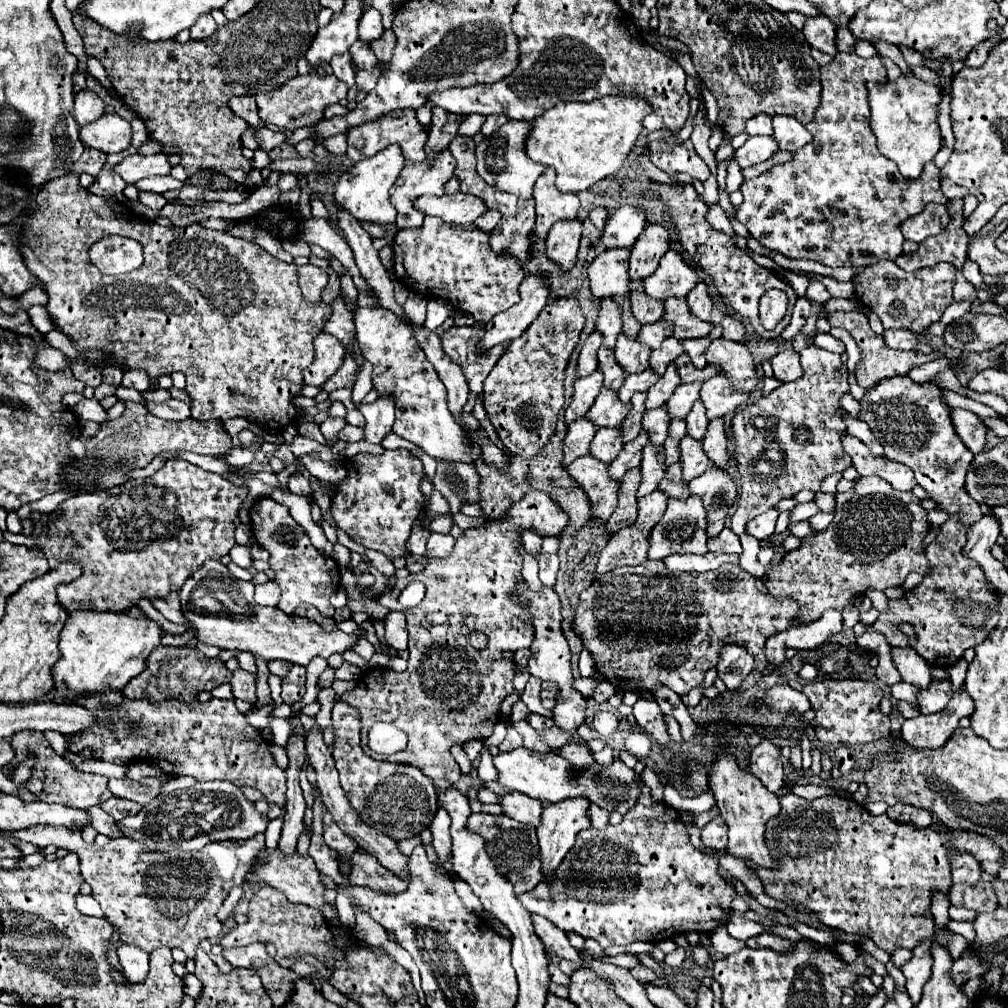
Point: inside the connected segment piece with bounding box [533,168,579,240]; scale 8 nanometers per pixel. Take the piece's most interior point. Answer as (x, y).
(552, 205)

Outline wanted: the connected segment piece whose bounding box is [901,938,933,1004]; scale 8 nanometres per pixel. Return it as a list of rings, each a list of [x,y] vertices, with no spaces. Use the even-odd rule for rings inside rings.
[[[929,938],[929,940],[923,940],[923,942],[913,950],[913,958],[901,966],[901,972],[903,972],[905,978],[907,978],[905,988],[907,988],[913,1004],[919,1004],[919,1000],[921,1000],[921,990],[923,990],[925,982],[927,982],[929,976],[931,976],[933,958],[931,958],[931,952],[929,952],[929,948],[931,948],[929,944],[931,944],[931,938]]]

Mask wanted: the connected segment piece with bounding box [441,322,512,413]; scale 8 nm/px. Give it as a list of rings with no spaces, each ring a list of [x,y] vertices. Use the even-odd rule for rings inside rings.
[[[475,322],[473,326],[453,326],[451,330],[443,332],[443,350],[449,358],[453,358],[457,364],[461,364],[463,372],[467,374],[469,384],[469,397],[463,410],[471,413],[473,404],[479,394],[478,389],[483,389],[483,381],[491,368],[497,364],[501,354],[505,354],[511,340],[499,344],[497,348],[489,348],[485,352],[479,350],[481,336],[485,334],[485,326],[481,322]]]

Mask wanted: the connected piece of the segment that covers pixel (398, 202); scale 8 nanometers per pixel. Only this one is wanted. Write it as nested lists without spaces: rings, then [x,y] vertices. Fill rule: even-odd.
[[[449,148],[443,150],[443,152],[433,154],[433,158],[427,158],[423,162],[411,162],[411,160],[405,162],[405,168],[401,170],[397,182],[391,188],[391,202],[397,208],[397,228],[399,230],[403,230],[403,228],[419,228],[421,226],[425,216],[419,210],[413,208],[413,200],[417,200],[423,194],[443,196],[445,194],[445,184],[451,180],[455,166],[457,166],[457,162],[453,160]]]

